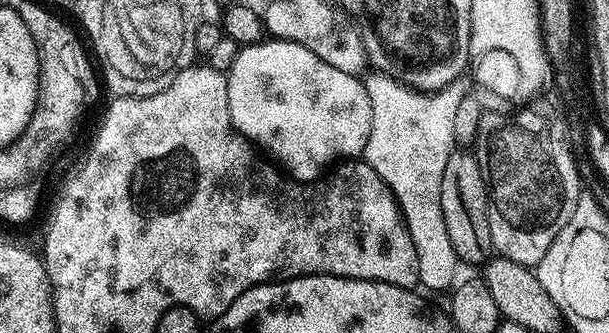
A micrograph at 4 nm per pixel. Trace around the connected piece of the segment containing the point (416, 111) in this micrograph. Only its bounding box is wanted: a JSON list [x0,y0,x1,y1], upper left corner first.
[363,73,471,291]

